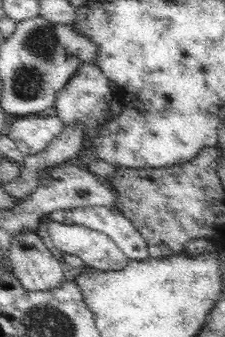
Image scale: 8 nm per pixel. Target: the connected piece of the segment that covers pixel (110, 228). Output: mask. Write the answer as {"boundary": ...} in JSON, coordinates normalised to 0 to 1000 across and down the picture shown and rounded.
{"boundary":[[[342,614],[316,626],[244,626],[222,647],[253,662],[351,665],[476,694],[573,772],[667,769],[636,697],[520,614]]]}

